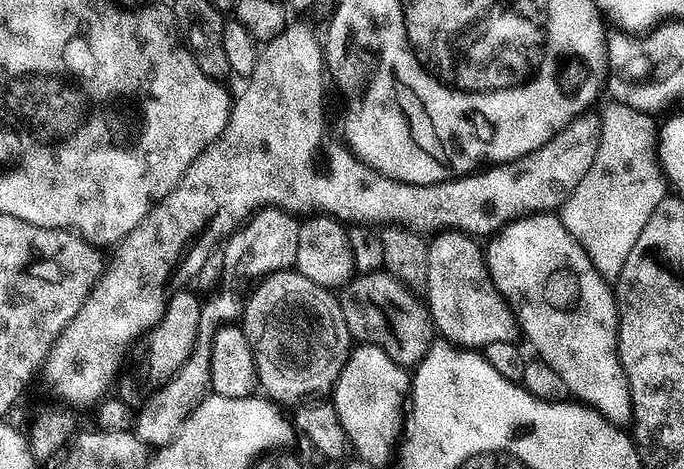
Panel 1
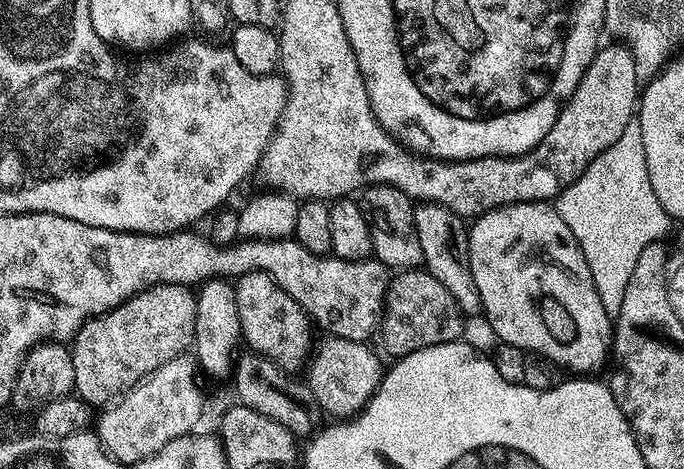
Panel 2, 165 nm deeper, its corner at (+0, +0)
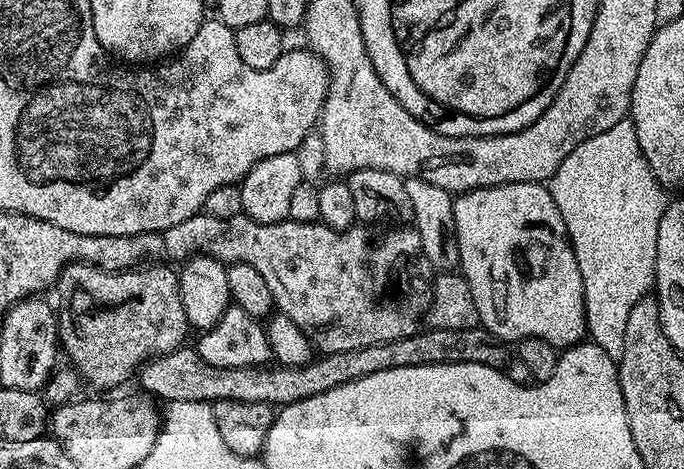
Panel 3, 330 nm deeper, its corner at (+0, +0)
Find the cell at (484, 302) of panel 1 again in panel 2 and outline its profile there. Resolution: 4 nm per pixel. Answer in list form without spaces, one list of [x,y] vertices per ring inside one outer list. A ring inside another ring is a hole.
[[[421,203],[414,214],[414,226],[418,230],[418,242],[422,242],[422,254],[424,255],[424,268],[454,298],[454,302],[460,307],[465,317],[481,311],[478,286],[474,286],[474,274],[470,274],[470,262],[468,261],[468,228],[465,217],[454,214],[449,208],[443,208],[440,204]]]

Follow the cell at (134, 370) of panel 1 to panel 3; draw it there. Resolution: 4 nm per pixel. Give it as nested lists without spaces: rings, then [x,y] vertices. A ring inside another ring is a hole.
[[[73,262],[67,264],[60,272],[60,279],[56,281],[55,291],[64,292],[64,297],[60,300],[60,308],[58,304],[58,344],[68,355],[67,363],[75,369],[79,379],[86,385],[93,384],[96,388],[116,388],[119,384],[124,384],[128,379],[133,379],[134,373],[139,369],[141,364],[152,356],[161,356],[167,352],[172,352],[175,348],[181,347],[185,343],[184,335],[190,332],[188,319],[186,318],[186,310],[182,310],[182,298],[178,294],[178,272],[175,267],[169,266],[164,262],[148,262],[143,266],[135,268],[126,268],[123,270],[109,270],[100,267],[98,264],[90,264],[87,262]]]

